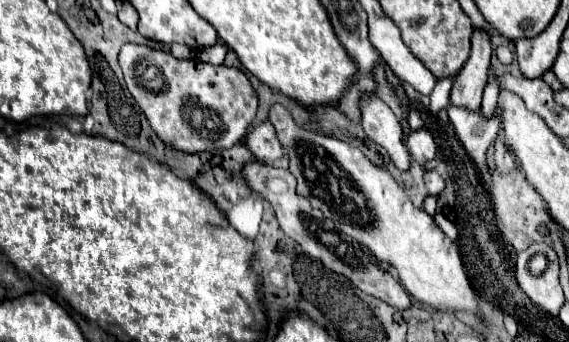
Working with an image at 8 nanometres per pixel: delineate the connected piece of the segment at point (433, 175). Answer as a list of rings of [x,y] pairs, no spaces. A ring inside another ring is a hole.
[[[437,171],[425,173],[425,175],[423,175],[423,179],[425,179],[425,187],[427,187],[429,195],[437,195],[437,193],[441,193],[441,191],[443,191],[443,187],[445,187],[445,179],[443,179]]]

